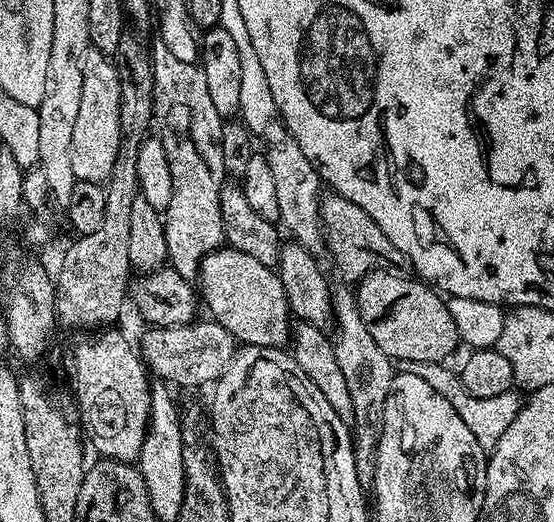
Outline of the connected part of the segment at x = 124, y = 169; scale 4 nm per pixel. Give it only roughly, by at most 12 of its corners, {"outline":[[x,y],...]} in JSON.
{"outline":[[119,41],[121,144],[95,233],[55,271],[69,327],[109,329],[131,282],[137,154],[153,123],[153,60]]}

